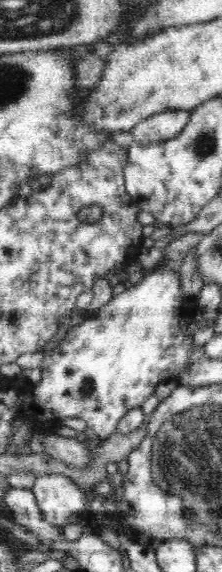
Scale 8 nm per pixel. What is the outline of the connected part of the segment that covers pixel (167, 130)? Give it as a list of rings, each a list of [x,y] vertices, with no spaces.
[[[167,110],[147,119],[142,119],[133,127],[131,133],[135,143],[148,146],[152,143],[163,143],[181,134],[190,119],[189,110]]]

